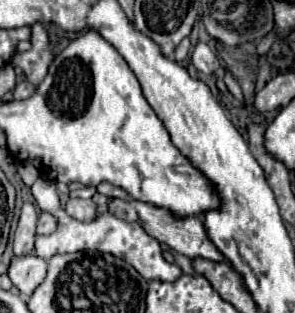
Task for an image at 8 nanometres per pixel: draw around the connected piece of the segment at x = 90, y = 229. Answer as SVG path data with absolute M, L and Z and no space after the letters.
M102 194L94 196L96 202L96 218L92 222L80 222L76 218L70 218L66 212L58 218L58 230L50 236L36 236L36 256L50 260L54 254L64 252L78 252L78 250L100 250L108 252L116 258L126 260L132 264L146 280L164 280L174 282L182 270L176 264L170 264L162 258L162 250L156 238L152 238L138 222L126 222L110 212L108 198Z

